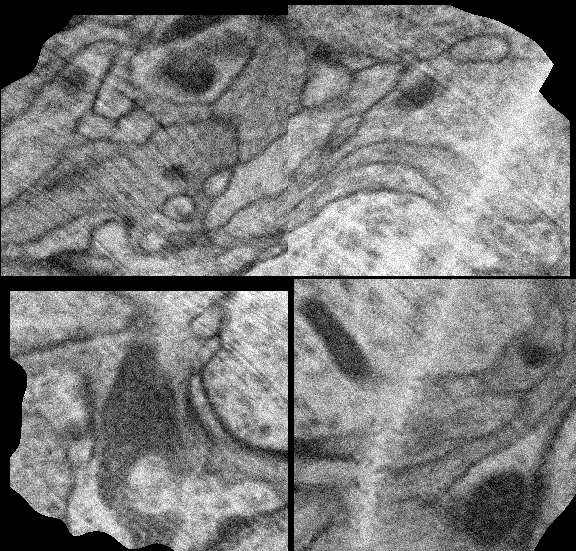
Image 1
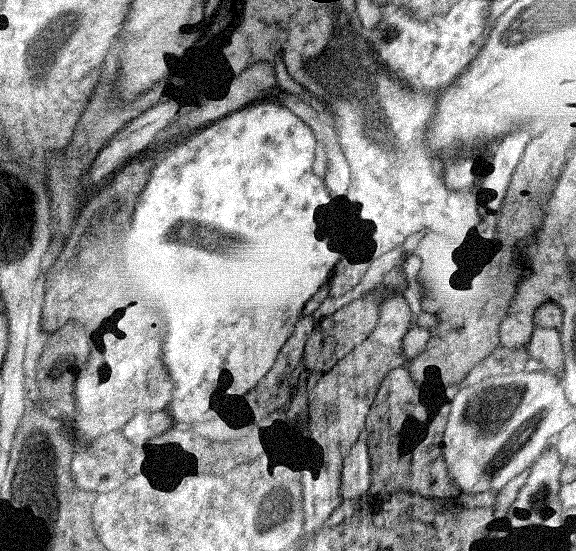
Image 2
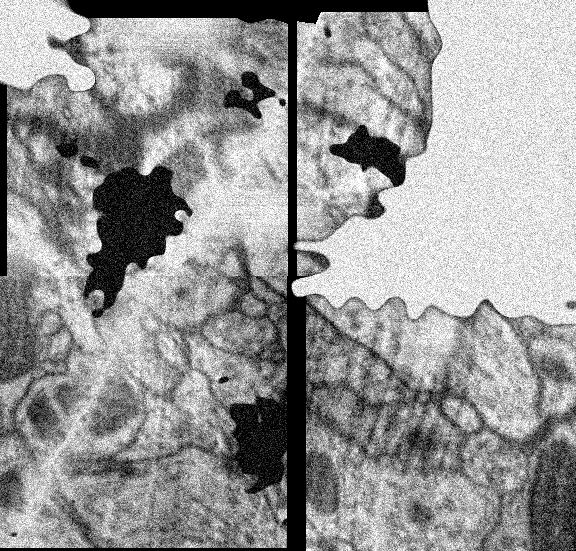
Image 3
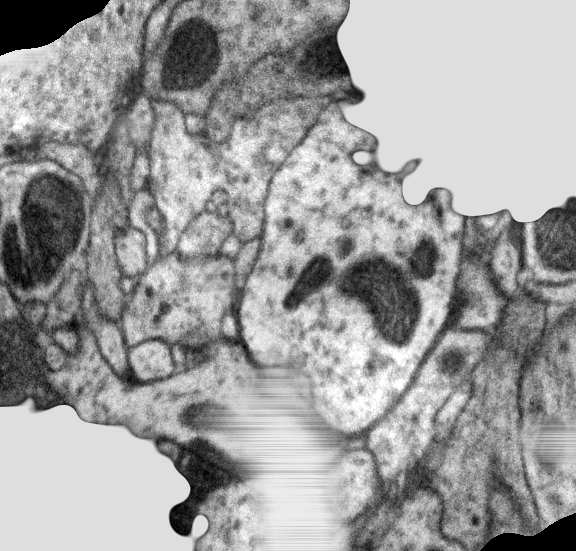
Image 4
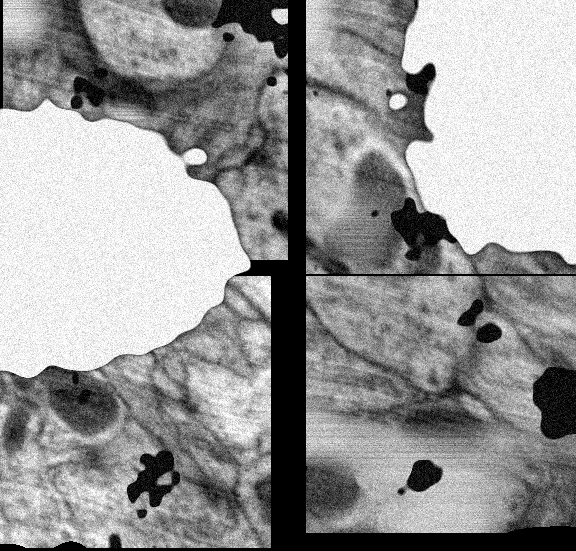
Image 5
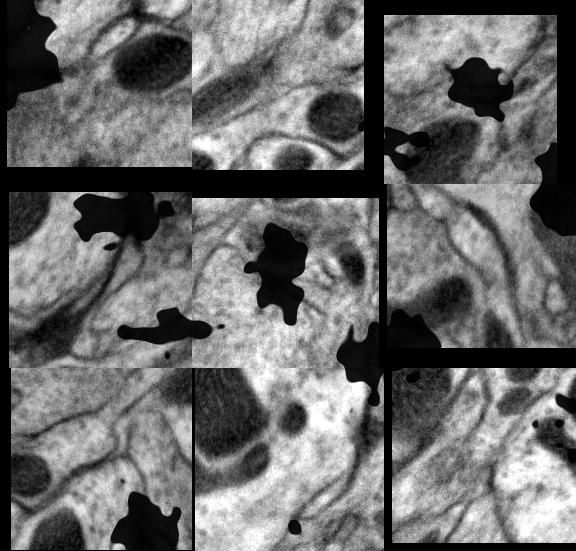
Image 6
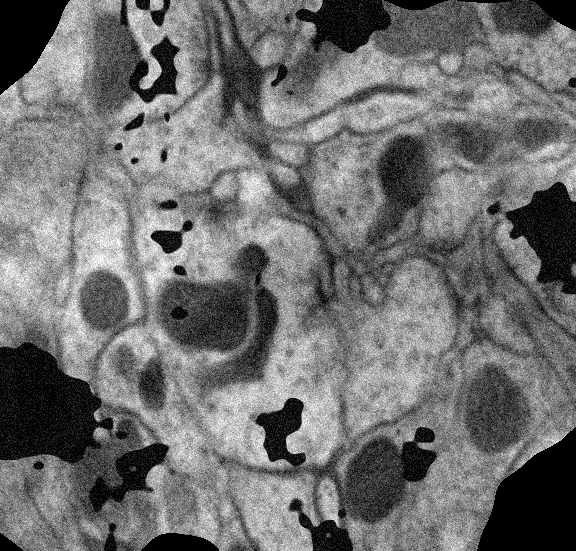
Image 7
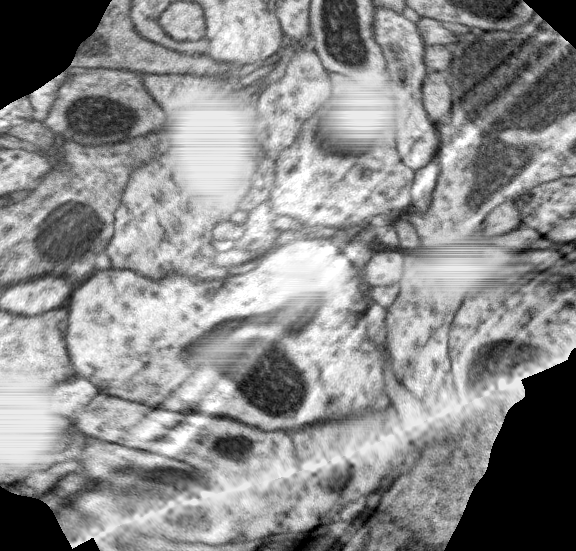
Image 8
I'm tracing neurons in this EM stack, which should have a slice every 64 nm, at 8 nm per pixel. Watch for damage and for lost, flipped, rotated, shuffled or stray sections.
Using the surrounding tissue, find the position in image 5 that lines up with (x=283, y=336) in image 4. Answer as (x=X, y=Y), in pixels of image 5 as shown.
(x=259, y=192)

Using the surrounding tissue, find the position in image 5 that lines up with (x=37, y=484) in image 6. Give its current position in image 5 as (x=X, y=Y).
(x=403, y=128)

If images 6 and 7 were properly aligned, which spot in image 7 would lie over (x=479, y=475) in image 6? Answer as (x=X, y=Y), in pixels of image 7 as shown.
(x=208, y=466)

